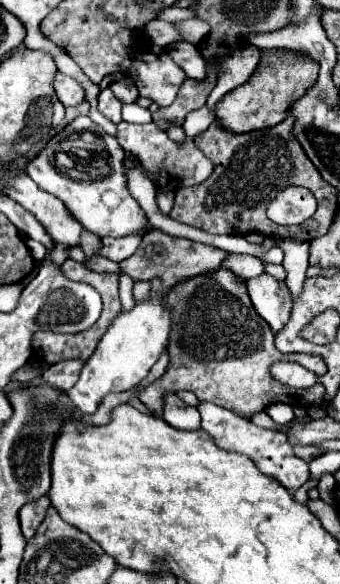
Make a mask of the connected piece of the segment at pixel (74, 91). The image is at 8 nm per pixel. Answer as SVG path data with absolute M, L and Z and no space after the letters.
M58 73L54 87L56 87L58 99L60 99L62 105L66 105L66 107L70 107L70 105L74 107L74 105L80 105L80 103L84 101L84 89L82 89L72 77L66 77L66 75Z

